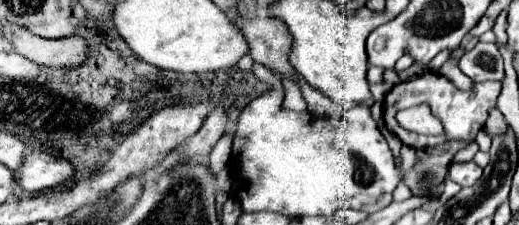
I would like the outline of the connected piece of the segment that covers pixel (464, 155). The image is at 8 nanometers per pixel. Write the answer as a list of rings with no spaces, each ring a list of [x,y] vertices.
[[[475,141],[470,143],[466,148],[463,148],[462,150],[458,151],[456,155],[454,156],[454,162],[467,162],[473,160],[475,154],[478,152],[479,147],[476,144]]]

